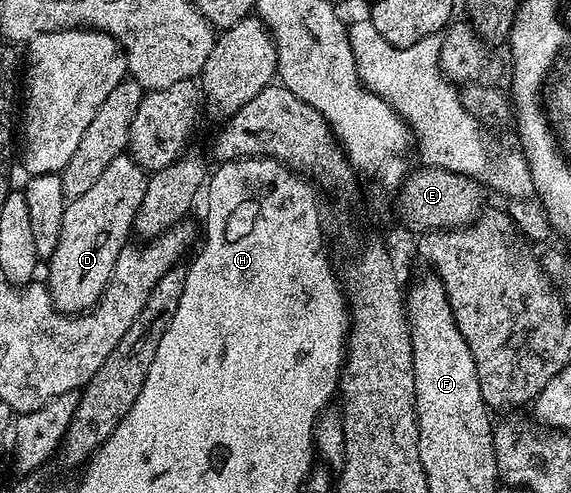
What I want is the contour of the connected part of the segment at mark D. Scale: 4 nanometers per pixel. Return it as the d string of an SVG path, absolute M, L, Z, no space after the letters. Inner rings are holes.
M123 153L111 161L104 174L88 189L88 193L69 200L63 209L63 224L60 226L60 237L56 244L55 252L48 259L50 272L44 276L50 288L50 296L56 309L64 315L76 315L90 310L98 304L98 299L104 289L110 284L112 269L116 265L116 257L128 246L134 230L136 209L140 209L140 201L144 201L144 189L148 172L129 154Z

